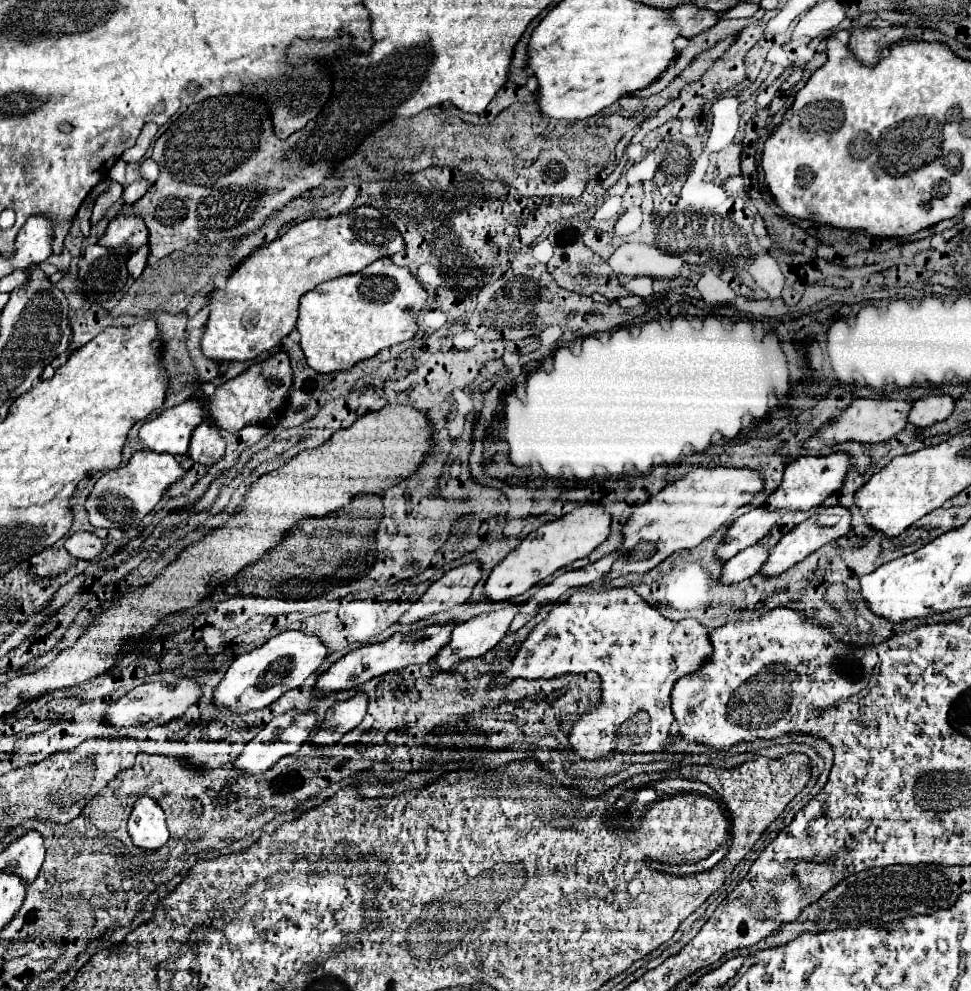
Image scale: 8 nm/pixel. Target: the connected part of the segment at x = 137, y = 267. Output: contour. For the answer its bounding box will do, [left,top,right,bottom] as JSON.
[126,246,148,278]

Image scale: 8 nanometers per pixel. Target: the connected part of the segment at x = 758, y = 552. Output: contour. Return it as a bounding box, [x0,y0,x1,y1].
[720,542,768,584]

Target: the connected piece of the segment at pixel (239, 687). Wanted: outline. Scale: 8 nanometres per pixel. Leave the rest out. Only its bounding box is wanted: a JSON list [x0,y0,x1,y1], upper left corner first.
[214,630,328,712]

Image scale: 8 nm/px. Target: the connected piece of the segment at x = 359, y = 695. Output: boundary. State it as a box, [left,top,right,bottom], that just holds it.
[310,690,368,744]

